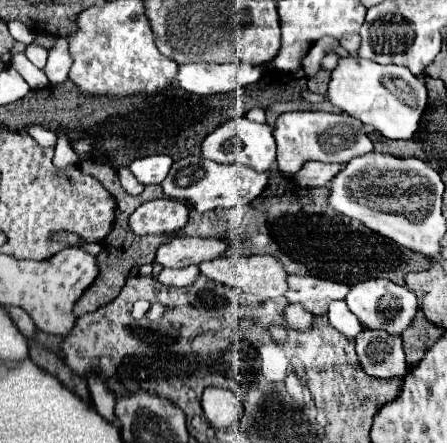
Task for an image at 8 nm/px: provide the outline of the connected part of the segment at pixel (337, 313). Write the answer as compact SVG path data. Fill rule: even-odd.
M333 301L329 305L329 311L327 311L327 317L329 317L329 323L341 331L347 339L355 339L355 335L359 331L363 331L363 325L359 323L359 319L349 311L347 303L345 301Z

